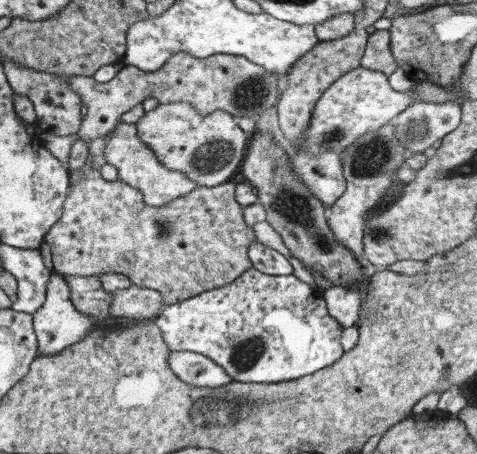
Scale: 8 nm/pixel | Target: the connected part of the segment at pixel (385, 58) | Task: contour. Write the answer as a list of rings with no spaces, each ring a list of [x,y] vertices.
[[[374,30],[366,38],[360,65],[366,70],[373,70],[389,77],[398,68],[397,61],[390,51],[390,34],[388,30]]]

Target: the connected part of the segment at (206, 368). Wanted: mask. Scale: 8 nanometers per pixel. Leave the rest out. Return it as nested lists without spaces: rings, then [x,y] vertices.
[[[170,351],[168,365],[180,381],[191,386],[219,388],[232,380],[221,366],[196,352]]]

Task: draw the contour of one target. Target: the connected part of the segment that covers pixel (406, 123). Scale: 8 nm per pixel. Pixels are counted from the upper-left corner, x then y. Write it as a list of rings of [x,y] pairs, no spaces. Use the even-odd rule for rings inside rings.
[[[413,101],[393,121],[396,139],[412,154],[429,148],[435,140],[441,140],[457,128],[460,104],[453,101]]]

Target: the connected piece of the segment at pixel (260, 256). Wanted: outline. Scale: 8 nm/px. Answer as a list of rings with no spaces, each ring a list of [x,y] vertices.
[[[252,242],[247,249],[247,256],[251,261],[252,268],[271,276],[291,275],[293,268],[287,261],[287,257],[279,252],[261,245],[259,242]]]

